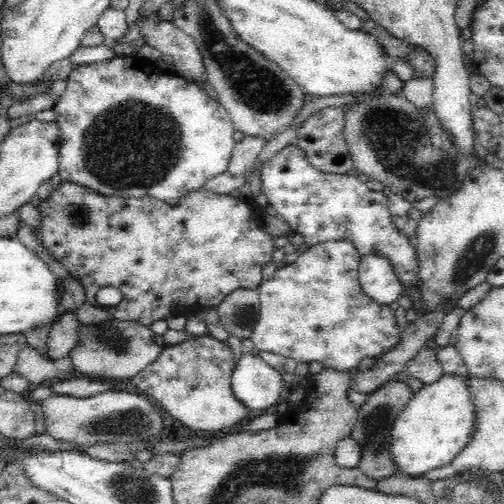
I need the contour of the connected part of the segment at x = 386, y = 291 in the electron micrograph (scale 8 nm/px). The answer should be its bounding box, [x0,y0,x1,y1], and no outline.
[358,255,404,306]

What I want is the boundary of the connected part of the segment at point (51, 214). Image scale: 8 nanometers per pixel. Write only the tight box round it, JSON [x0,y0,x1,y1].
[36,182,275,327]

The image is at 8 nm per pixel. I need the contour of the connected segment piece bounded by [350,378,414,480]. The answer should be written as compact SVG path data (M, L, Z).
M393 378L377 388L373 393L367 395L365 404L362 405L357 414L357 422L353 427L350 436L360 443L362 458L358 463L358 469L366 474L368 478L380 480L381 478L392 476L399 472L396 465L392 462L392 454L389 451L389 431L392 428L400 412L409 404L414 391L402 380Z

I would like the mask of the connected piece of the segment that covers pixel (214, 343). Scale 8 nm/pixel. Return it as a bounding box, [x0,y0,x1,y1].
[134,335,248,432]

